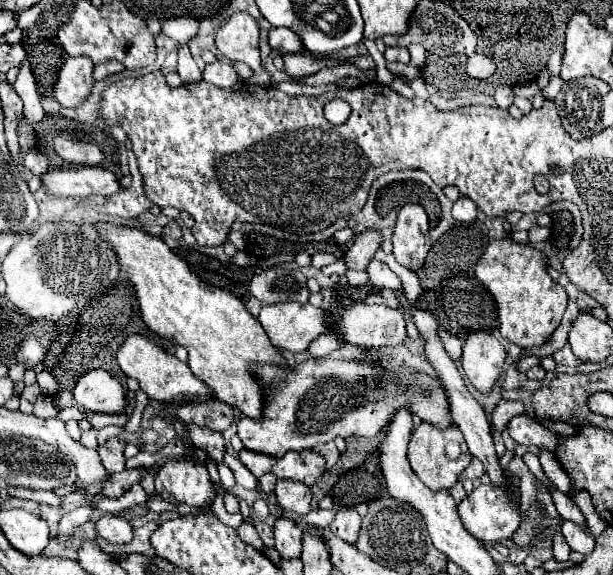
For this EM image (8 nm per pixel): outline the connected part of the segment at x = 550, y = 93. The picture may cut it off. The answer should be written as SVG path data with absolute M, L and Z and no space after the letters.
M551 76L549 84L543 89L545 98L554 100L563 85L563 80L560 76Z

